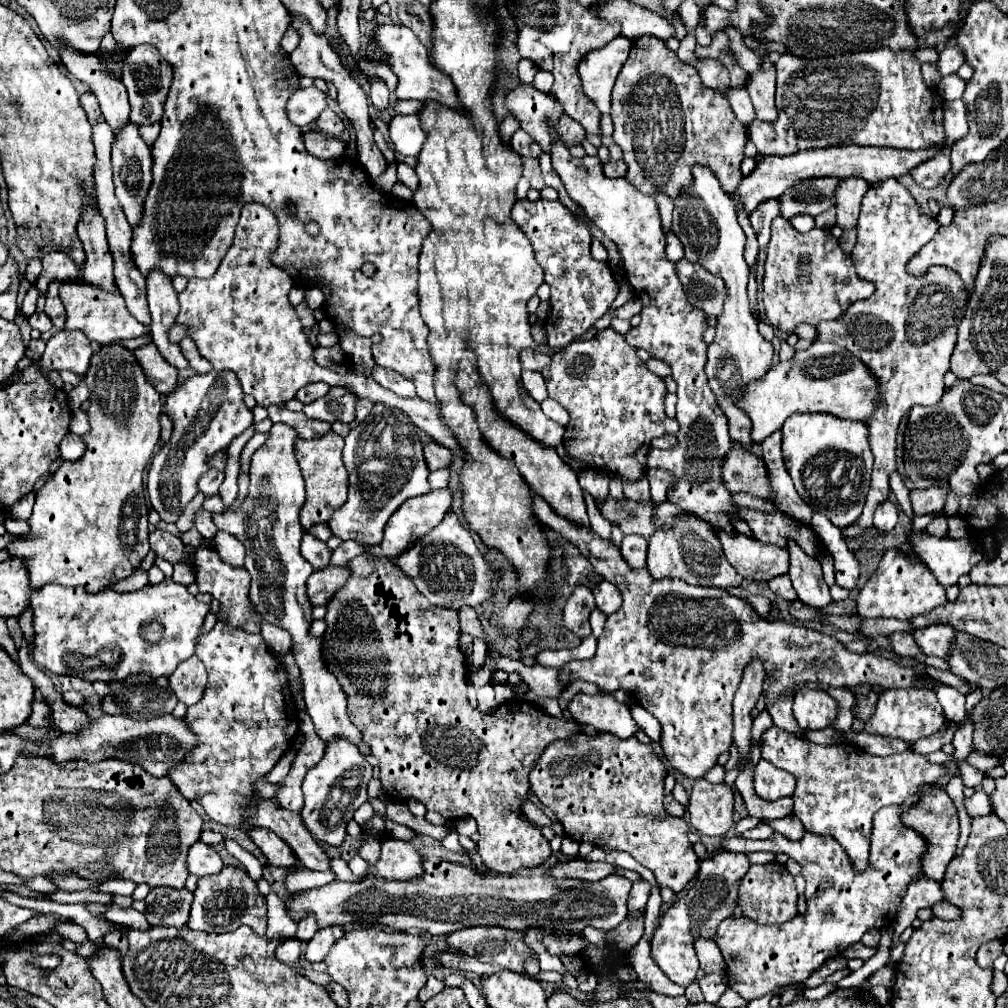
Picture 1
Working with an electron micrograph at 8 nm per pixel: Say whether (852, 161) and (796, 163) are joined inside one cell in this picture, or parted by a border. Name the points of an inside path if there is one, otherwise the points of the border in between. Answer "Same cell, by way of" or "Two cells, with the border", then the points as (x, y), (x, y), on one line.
Same cell, by way of (824, 157)

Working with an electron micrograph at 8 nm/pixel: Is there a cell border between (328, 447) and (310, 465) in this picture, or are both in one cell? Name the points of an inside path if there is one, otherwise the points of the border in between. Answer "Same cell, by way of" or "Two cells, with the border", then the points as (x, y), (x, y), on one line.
Same cell, by way of (320, 451)

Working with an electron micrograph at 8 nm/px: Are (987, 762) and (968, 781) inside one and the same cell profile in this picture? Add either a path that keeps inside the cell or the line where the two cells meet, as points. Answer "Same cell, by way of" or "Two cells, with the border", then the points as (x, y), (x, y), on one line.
Two cells, with the border (966, 761), (967, 764), (970, 764), (971, 766), (973, 766), (973, 768), (977, 768), (977, 770), (981, 770), (981, 772), (986, 773)

